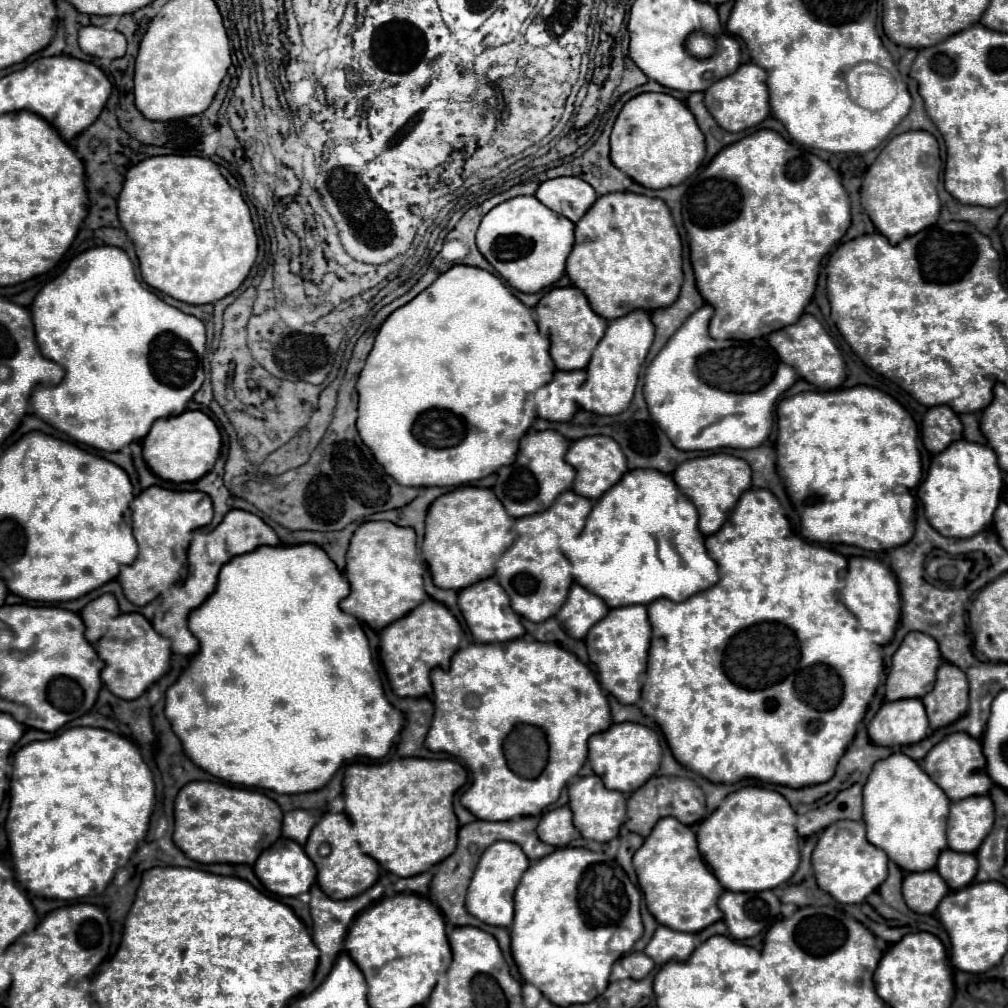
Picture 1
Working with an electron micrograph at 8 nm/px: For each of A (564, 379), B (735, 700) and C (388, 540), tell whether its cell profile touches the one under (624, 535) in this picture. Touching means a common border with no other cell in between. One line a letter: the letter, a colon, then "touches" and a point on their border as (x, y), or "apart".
A: apart
B: touches (699, 591)
C: apart

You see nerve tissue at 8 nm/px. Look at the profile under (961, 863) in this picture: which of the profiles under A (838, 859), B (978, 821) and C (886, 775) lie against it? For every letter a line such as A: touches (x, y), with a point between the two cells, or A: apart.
A: apart
B: touches (959, 851)
C: touches (938, 856)

